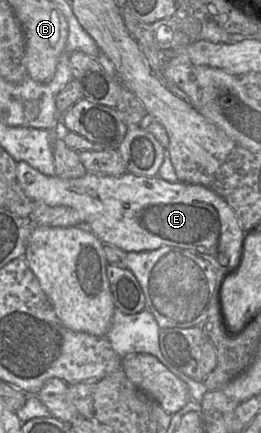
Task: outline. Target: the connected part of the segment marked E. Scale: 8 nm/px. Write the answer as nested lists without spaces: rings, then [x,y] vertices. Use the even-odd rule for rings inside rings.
[[[24,161],[17,162],[16,181],[26,196],[35,203],[48,206],[66,206],[75,209],[93,232],[104,244],[118,247],[125,252],[156,250],[163,246],[180,247],[191,251],[214,266],[224,269],[223,275],[236,273],[242,253],[245,232],[233,209],[217,193],[198,184],[168,182],[158,176],[147,177],[125,172],[123,175],[106,176],[87,172],[83,177],[62,179],[47,176]]]

